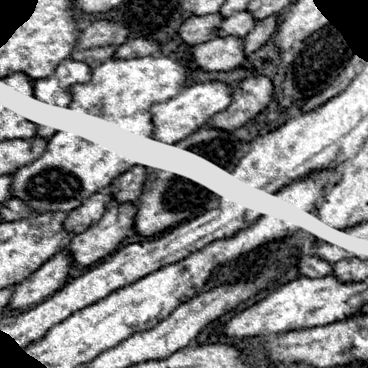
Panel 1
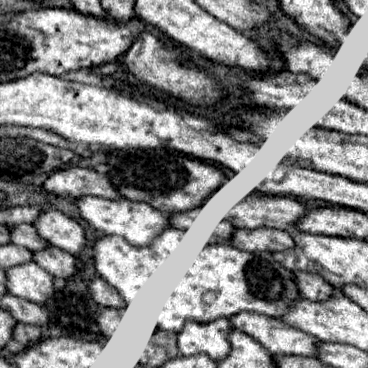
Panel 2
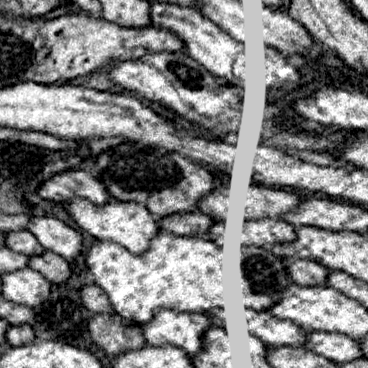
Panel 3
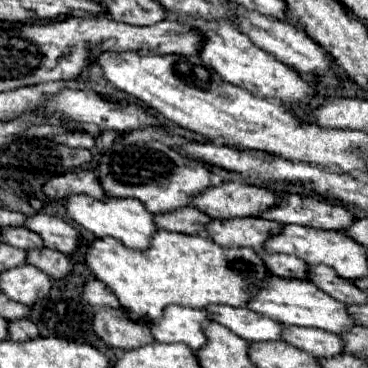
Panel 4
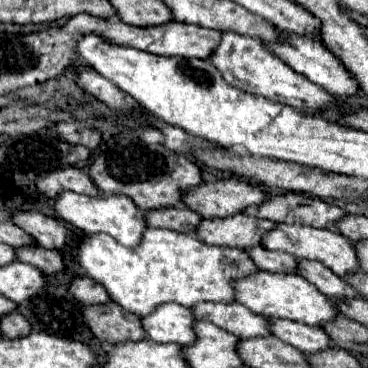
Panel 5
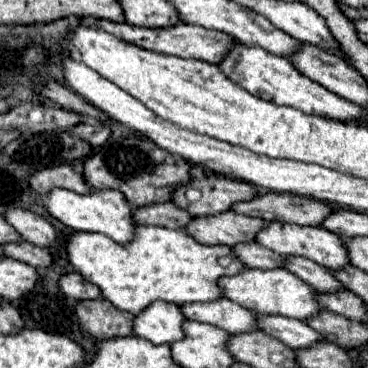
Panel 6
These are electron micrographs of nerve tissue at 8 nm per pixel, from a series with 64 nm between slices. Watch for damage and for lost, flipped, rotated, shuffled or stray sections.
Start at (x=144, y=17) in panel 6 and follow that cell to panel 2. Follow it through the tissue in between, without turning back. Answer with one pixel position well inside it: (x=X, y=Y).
(x=119, y=3)

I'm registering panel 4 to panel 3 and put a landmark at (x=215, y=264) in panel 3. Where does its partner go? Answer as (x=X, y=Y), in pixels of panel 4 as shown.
(x=223, y=264)

